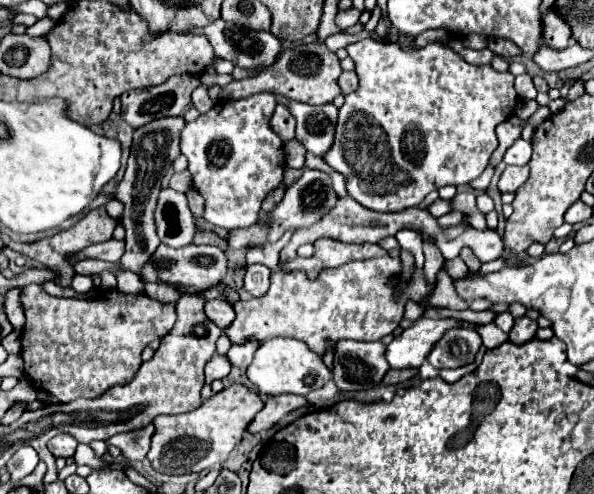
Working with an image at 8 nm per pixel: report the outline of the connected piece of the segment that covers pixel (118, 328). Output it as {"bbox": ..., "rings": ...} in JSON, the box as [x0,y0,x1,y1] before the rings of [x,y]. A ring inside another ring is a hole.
{"bbox":[21,284,175,404],"rings":[[[29,284],[23,288],[21,304],[27,316],[21,332],[25,374],[63,404],[77,398],[97,398],[111,386],[131,382],[141,366],[143,348],[165,336],[175,324],[175,304],[153,300],[147,294],[123,294],[119,290],[101,292],[95,298],[57,298],[49,296],[39,284]]]}

